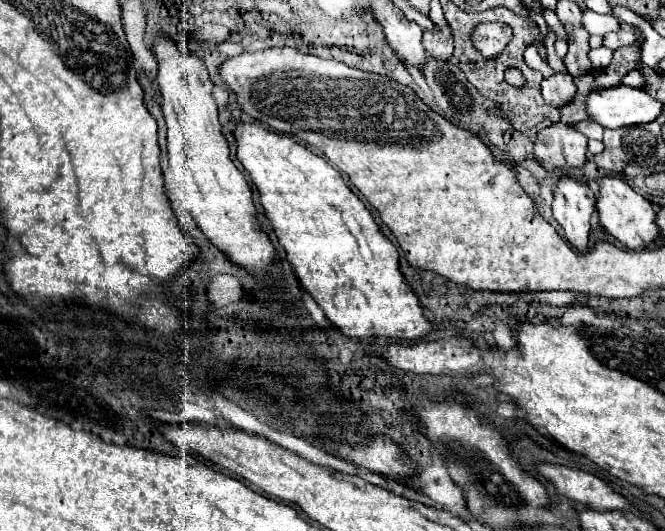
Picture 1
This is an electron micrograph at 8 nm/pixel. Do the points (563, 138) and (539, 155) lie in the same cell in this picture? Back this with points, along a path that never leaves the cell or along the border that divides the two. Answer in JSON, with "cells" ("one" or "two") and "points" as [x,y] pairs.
{"cells":"one","points":[[559,131],[556,143]]}

